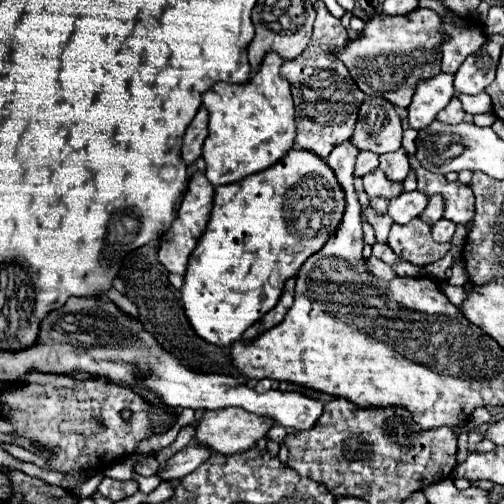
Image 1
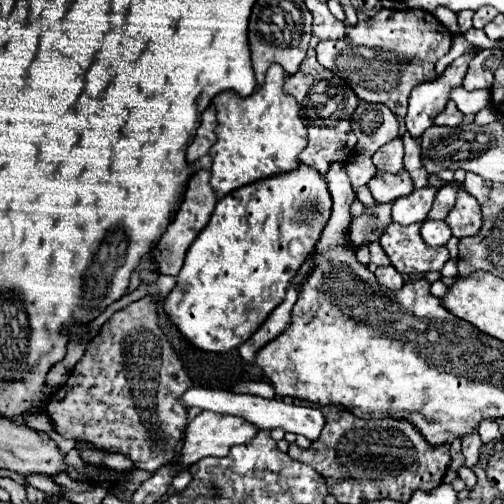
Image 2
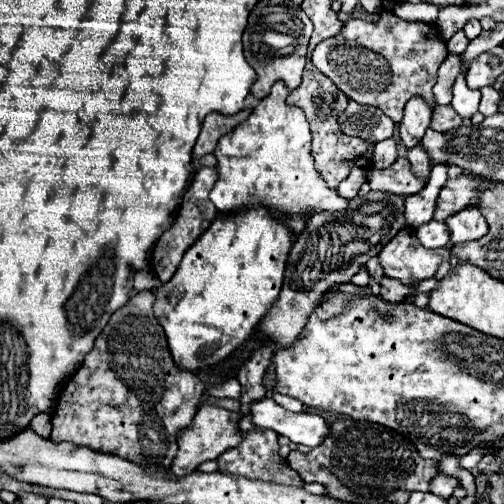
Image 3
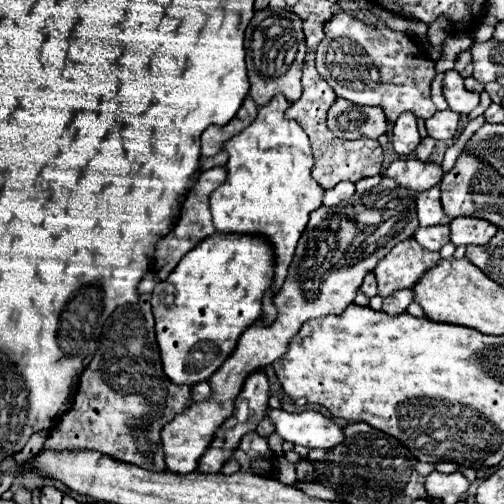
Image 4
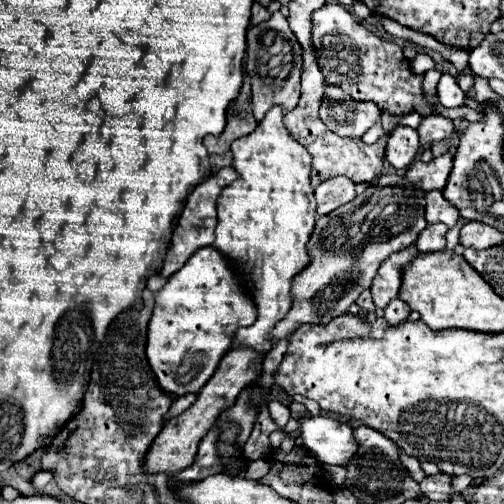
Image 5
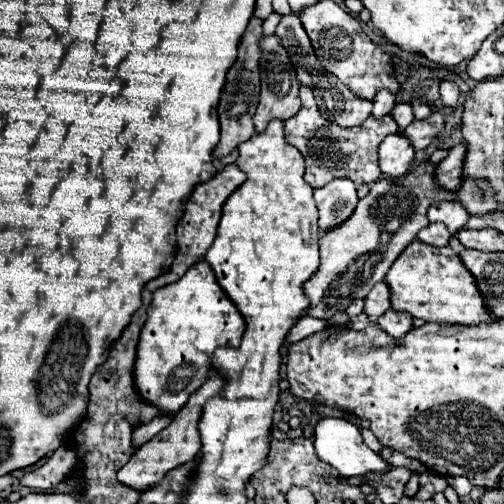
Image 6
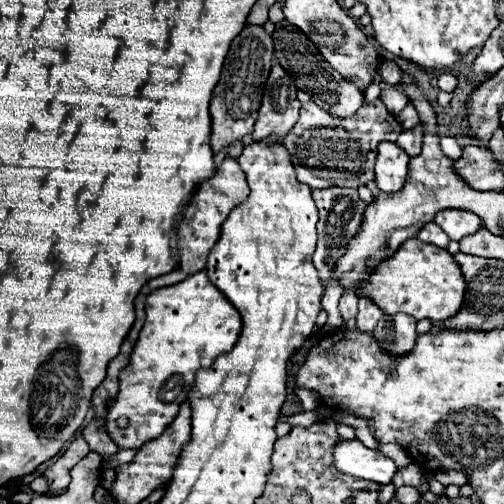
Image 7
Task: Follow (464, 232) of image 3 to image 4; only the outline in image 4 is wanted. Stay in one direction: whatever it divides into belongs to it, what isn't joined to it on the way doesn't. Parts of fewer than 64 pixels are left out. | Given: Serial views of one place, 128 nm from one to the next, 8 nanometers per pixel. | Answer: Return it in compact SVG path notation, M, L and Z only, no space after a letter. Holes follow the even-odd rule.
M454 218L450 222L450 240L454 246L488 244L496 234L496 226L482 218Z

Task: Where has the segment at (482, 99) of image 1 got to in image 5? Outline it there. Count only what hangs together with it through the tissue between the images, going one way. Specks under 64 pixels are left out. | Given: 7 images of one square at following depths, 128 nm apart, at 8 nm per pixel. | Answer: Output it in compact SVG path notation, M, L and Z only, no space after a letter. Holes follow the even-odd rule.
M444 74L440 78L438 96L440 96L440 104L446 108L456 108L456 106L466 104L466 94L460 90L460 86L452 74Z

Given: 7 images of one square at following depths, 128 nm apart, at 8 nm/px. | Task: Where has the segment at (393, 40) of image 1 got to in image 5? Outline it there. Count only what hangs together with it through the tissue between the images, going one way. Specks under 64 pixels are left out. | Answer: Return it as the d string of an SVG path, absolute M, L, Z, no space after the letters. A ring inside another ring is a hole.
M326 4L324 8L320 8L312 14L312 38L314 38L318 66L324 72L326 82L330 86L342 88L346 94L352 96L352 100L376 102L380 106L380 110L384 110L392 116L398 116L398 118L402 118L408 112L418 112L420 116L434 114L434 108L432 108L432 104L428 102L428 96L422 90L424 74L414 74L410 70L410 64L408 64L402 48L396 42L382 40L382 38L374 36L368 28L358 24L342 4Z

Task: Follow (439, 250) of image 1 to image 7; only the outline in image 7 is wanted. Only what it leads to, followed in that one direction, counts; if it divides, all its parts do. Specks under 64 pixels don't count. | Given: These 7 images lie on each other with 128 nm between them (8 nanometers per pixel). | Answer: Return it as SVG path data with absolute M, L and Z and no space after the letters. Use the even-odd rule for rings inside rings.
M366 296L360 298L360 310L358 310L358 316L356 316L356 324L358 324L358 330L362 332L372 332L378 324L378 320L382 318L382 310L376 308L376 304L372 304L372 300L368 300Z

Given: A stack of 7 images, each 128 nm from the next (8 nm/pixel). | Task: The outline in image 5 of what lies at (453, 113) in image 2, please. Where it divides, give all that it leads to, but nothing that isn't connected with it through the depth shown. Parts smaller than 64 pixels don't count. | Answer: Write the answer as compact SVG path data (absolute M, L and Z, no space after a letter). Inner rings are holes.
M440 114L426 116L422 120L422 124L418 126L418 134L420 134L422 144L432 144L432 142L438 142L438 140L446 140L446 138L452 136L452 132L454 132L454 122L446 116L440 116Z

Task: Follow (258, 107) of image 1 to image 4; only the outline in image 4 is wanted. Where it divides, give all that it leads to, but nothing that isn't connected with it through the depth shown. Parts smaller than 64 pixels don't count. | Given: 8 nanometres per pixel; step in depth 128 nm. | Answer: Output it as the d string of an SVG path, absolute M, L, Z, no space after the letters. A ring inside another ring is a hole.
M276 94L268 104L258 108L256 120L224 144L228 152L226 182L210 194L210 210L218 232L264 234L276 254L276 276L272 290L264 296L264 322L276 318L272 294L282 286L294 248L308 224L308 214L322 206L324 188L312 178L312 150L308 134L296 120L284 116L288 108L284 94Z

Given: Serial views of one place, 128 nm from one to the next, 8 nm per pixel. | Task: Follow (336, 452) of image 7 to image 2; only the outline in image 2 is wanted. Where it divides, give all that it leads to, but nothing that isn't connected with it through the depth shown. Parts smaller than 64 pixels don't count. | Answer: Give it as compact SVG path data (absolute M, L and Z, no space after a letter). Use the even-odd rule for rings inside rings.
M192 386L188 388L182 396L180 402L186 408L200 408L200 410L212 410L212 412L226 412L226 414L236 414L242 416L244 420L256 424L262 430L274 430L274 428L282 428L284 432L292 432L292 434L302 434L308 440L316 440L320 436L320 430L324 426L324 414L318 408L312 406L296 406L296 404L286 404L280 398L260 398L260 396L252 396L252 394L238 394L226 388L206 388L206 386Z

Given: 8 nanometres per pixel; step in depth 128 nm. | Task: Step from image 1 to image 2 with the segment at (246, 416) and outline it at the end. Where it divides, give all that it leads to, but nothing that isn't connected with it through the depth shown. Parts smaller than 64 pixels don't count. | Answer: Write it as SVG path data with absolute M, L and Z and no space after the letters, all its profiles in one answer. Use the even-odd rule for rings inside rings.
M200 412L186 428L184 446L180 452L180 470L188 468L190 464L206 458L206 456L228 456L230 448L236 444L248 444L254 440L258 430L254 424L248 424L248 420L240 420L240 416L224 416L216 412Z

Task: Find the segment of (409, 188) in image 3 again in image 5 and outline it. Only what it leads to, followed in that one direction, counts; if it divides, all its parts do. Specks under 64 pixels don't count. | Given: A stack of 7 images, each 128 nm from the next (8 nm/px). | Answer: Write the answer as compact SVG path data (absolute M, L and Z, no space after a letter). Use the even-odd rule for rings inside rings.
M446 152L430 162L422 162L422 160L414 162L414 166L406 170L406 178L424 192L442 190L446 186L450 170L452 170L452 156Z

